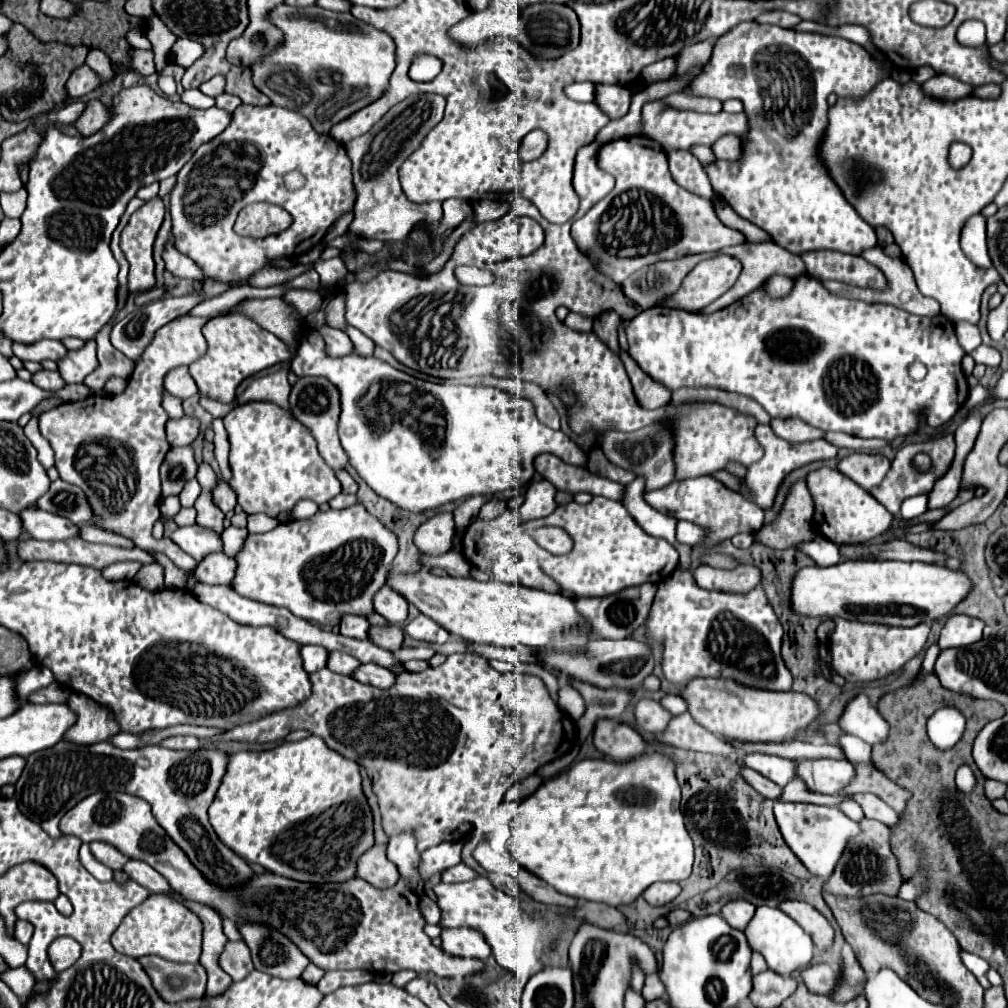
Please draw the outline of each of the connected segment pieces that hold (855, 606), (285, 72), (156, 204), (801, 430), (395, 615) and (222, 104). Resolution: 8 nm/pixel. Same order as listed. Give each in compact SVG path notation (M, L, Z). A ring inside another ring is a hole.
M842 560L840 564L822 568L802 568L792 582L792 608L804 616L820 618L848 618L858 622L876 622L888 626L918 626L920 622L934 622L950 616L952 610L968 598L974 590L974 582L962 570L950 570L938 564L926 562L896 562L896 560Z
M278 6L270 18L284 30L284 46L270 54L268 62L252 66L254 84L272 104L306 116L316 132L328 134L332 126L376 102L388 90L396 68L396 44L390 34L360 22L350 12L338 14L320 6Z
M152 198L150 202L146 202L140 210L136 210L128 222L128 226L122 232L122 240L120 240L120 248L124 250L128 262L130 262L130 274L128 274L128 292L144 292L156 286L156 266L154 266L154 256L152 256L152 248L154 248L154 240L156 234L162 226L164 220L164 204L160 198Z
M774 418L770 422L770 426L776 436L780 436L788 442L810 442L810 440L818 440L824 436L824 430L808 426L806 422L802 422L798 418L788 418L788 420Z
M384 586L376 598L374 598L374 606L376 612L380 616L384 616L390 624L400 624L406 620L408 616L408 600L402 598L402 594L398 594L394 588Z
M222 94L222 96L216 98L216 106L218 108L224 108L228 112L234 112L239 106L239 98L232 94Z

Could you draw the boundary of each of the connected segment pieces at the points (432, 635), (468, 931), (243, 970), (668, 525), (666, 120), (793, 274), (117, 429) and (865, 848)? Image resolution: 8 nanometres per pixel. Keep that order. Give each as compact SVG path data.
M420 614L410 624L406 624L404 632L416 640L424 640L424 642L432 642L432 644L444 644L450 638L448 630L444 630L440 624L436 624L434 620L430 620L424 614Z
M470 926L442 930L442 948L448 954L472 956L472 958L480 958L480 960L486 960L490 956L490 948L488 948L484 934Z
M228 942L220 956L220 966L232 976L234 982L244 980L254 970L248 946L244 942Z
M638 476L634 482L630 482L626 486L626 496L624 496L624 506L628 508L628 512L632 514L632 518L638 520L638 524L650 534L650 536L656 536L656 538L664 538L668 540L680 554L680 570L690 570L692 566L692 548L686 546L686 544L680 544L676 540L676 524L678 520L674 517L660 514L658 510L655 510L648 505L643 499L644 488L646 488L646 478L644 476Z
M660 100L648 102L642 108L642 136L656 140L666 152L670 150L690 150L698 144L712 146L716 140L722 136L734 134L742 142L748 138L750 126L748 126L748 116L746 112L740 114L696 114L696 112L680 112L680 110L668 110L668 106L660 106Z
M746 242L744 246L724 248L724 250L722 250L722 252L718 252L718 254L730 254L730 256L738 258L738 260L742 262L742 272L740 272L740 276L738 276L736 284L734 284L726 294L722 294L718 300L714 300L714 302L708 304L708 306L702 310L702 312L706 312L706 314L716 312L720 310L720 308L724 308L724 306L730 306L730 304L738 302L740 298L748 296L750 292L754 292L756 288L760 288L760 286L764 284L764 280L766 280L768 276L772 276L772 274L784 274L784 276L788 276L788 278L798 278L798 276L806 274L804 264L800 262L800 256L796 256L796 254L788 252L786 248L776 246L776 244L772 244L772 242L762 242L762 244Z
M184 314L166 326L162 326L156 332L156 338L152 340L152 346L144 350L144 358L136 362L134 374L128 378L128 386L118 396L92 396L84 402L64 402L58 408L52 408L40 416L40 434L50 442L54 456L56 456L56 470L64 482L70 482L88 498L90 510L94 514L92 524L98 528L104 528L112 534L130 538L136 542L142 550L152 550L166 554L178 568L182 570L194 570L196 560L188 556L184 550L180 550L178 544L174 544L170 538L163 537L157 540L152 536L152 526L160 518L160 464L170 450L170 444L166 440L166 422L168 414L162 408L162 396L164 396L164 378L170 370L178 366L190 366L194 360L198 360L206 350L206 338L202 334L202 326L208 322L208 318L198 318Z
M862 820L860 826L864 834L860 834L860 838L854 838L848 844L848 850L844 850L834 874L824 884L824 890L836 896L898 896L898 890L902 886L902 874L898 870L898 860L890 848L890 828L878 820Z

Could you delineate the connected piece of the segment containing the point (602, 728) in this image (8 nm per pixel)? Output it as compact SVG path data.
M598 720L594 746L616 762L628 762L648 750L646 740L628 724L618 720Z

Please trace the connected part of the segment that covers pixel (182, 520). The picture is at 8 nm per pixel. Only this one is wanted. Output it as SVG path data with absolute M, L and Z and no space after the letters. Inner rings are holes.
M182 508L176 516L174 516L174 522L178 526L192 526L196 524L196 508Z

